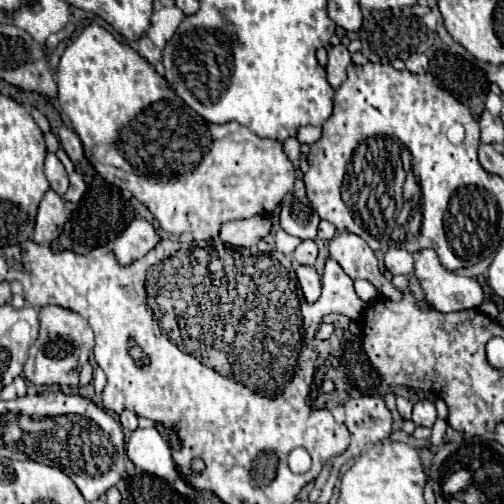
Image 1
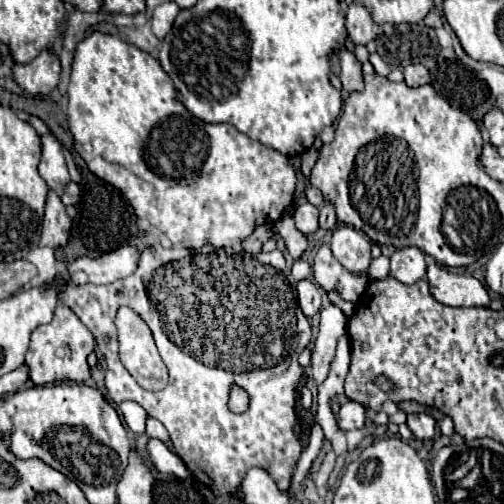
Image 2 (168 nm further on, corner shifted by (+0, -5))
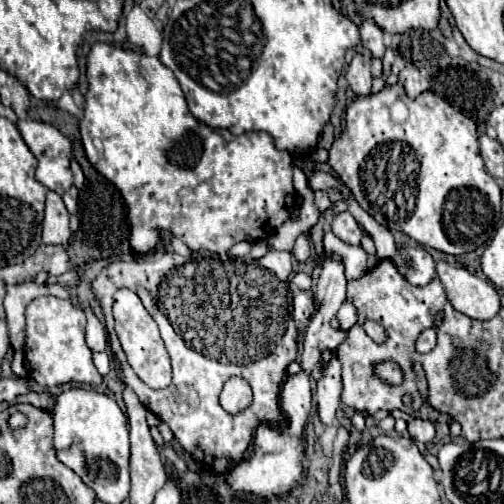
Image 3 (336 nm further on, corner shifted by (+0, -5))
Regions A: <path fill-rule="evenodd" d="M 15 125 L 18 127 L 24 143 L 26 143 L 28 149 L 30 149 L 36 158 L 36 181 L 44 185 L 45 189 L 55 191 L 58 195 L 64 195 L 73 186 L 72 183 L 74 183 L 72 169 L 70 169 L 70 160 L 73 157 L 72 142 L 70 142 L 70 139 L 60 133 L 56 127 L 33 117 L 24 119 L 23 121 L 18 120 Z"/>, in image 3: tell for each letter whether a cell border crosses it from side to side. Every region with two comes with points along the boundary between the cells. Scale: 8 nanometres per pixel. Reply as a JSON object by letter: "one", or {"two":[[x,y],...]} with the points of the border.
{"A":"one"}

